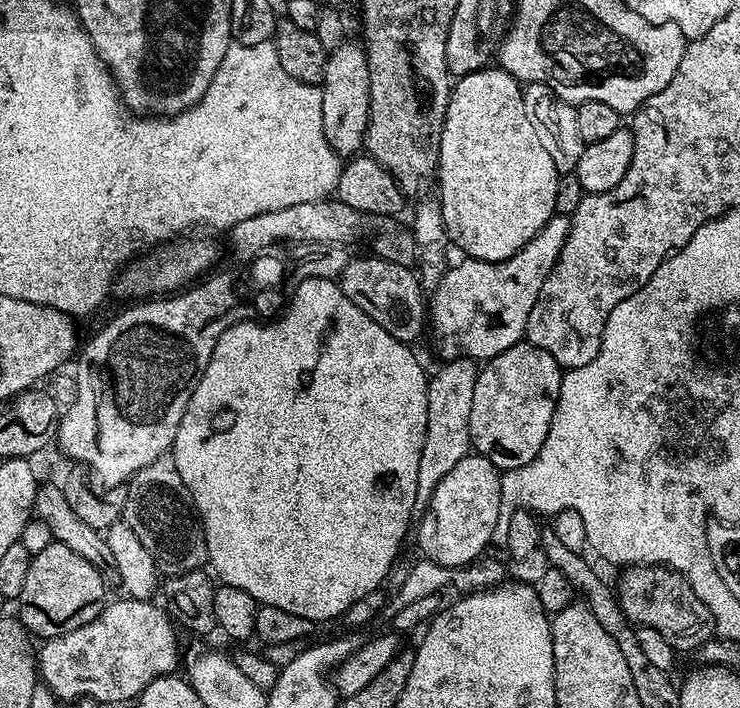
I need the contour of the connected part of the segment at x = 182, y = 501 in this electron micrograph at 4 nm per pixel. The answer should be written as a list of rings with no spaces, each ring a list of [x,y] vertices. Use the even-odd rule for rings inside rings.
[[[171,454],[160,456],[150,466],[142,466],[127,481],[128,493],[122,497],[124,515],[122,519],[138,534],[142,546],[150,550],[161,577],[181,576],[187,572],[203,569],[208,564],[208,547],[204,537],[204,525],[178,466],[174,466]]]

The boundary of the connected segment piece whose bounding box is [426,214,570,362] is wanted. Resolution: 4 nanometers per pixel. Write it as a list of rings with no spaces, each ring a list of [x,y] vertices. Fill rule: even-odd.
[[[554,214],[542,231],[508,260],[495,264],[464,258],[461,264],[453,263],[431,292],[426,308],[432,340],[441,357],[487,362],[502,354],[502,350],[521,343],[530,310],[534,310],[534,302],[538,302],[538,290],[542,290],[542,282],[546,282],[550,270],[554,270],[569,234],[569,217]]]

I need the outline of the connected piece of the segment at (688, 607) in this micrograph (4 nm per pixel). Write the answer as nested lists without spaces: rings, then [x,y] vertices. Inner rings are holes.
[[[641,564],[623,569],[618,584],[618,599],[621,610],[633,625],[658,630],[662,638],[670,642],[677,653],[684,654],[691,648],[700,650],[713,639],[712,615],[707,606],[694,594],[690,582],[680,572],[666,568],[663,564]]]

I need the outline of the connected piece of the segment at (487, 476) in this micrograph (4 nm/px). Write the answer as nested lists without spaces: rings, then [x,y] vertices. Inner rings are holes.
[[[470,454],[438,482],[428,507],[423,509],[416,540],[420,543],[423,559],[433,560],[438,566],[463,568],[485,555],[484,547],[492,544],[494,526],[498,526],[500,513],[501,469],[484,456]],[[420,524],[420,529],[419,528]]]

